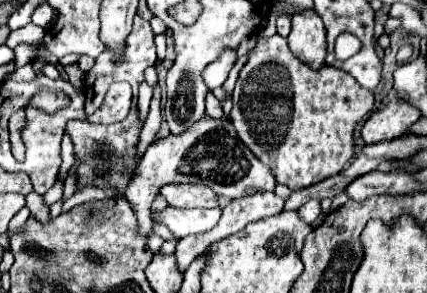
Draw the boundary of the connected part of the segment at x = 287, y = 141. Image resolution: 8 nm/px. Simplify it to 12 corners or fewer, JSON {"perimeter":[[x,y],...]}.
{"perimeter":[[258,37],[230,121],[300,191],[354,159],[374,93]]}

